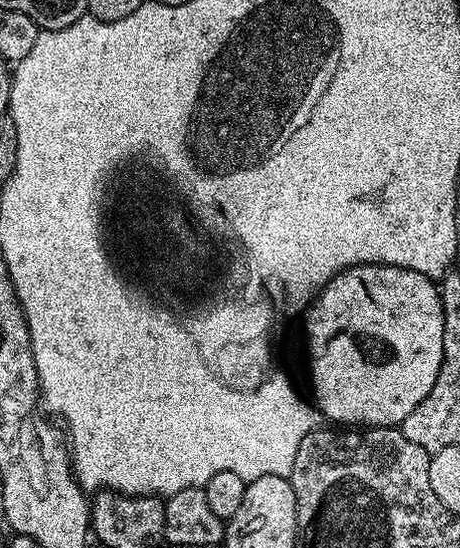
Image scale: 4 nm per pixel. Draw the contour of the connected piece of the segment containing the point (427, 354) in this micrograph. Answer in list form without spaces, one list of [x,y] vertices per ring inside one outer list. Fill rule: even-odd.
[[[350,266],[342,270],[336,277],[320,290],[314,300],[304,310],[306,316],[306,346],[310,349],[310,386],[314,389],[313,405],[317,413],[327,418],[327,423],[341,424],[346,428],[373,428],[384,426],[394,428],[401,424],[432,392],[432,384],[436,384],[436,376],[440,376],[440,364],[444,356],[444,308],[442,296],[435,279],[424,276],[420,272],[412,272],[408,268],[399,266]]]

